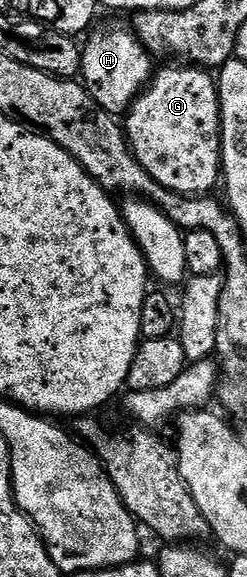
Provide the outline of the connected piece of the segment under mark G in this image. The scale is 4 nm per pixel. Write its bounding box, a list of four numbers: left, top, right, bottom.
[128,64,222,196]

